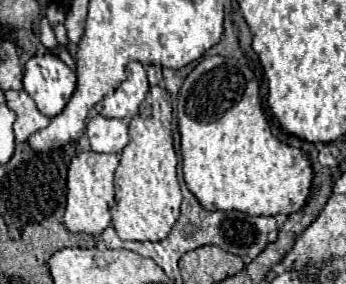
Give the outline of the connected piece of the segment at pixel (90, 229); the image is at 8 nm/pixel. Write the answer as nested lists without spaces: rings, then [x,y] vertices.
[[[95,151],[77,153],[67,171],[67,209],[63,223],[73,233],[99,235],[111,225],[111,205],[113,205],[113,173],[119,163],[117,155],[105,155]]]

